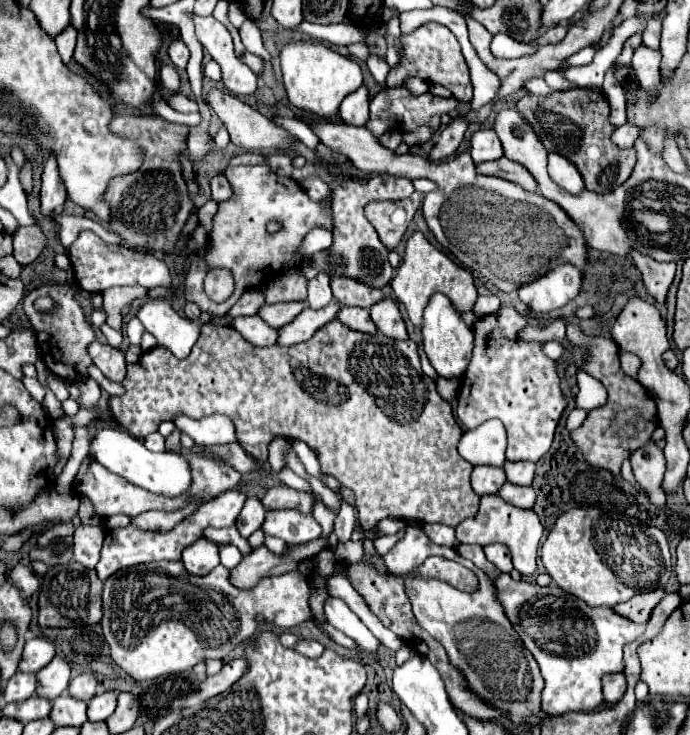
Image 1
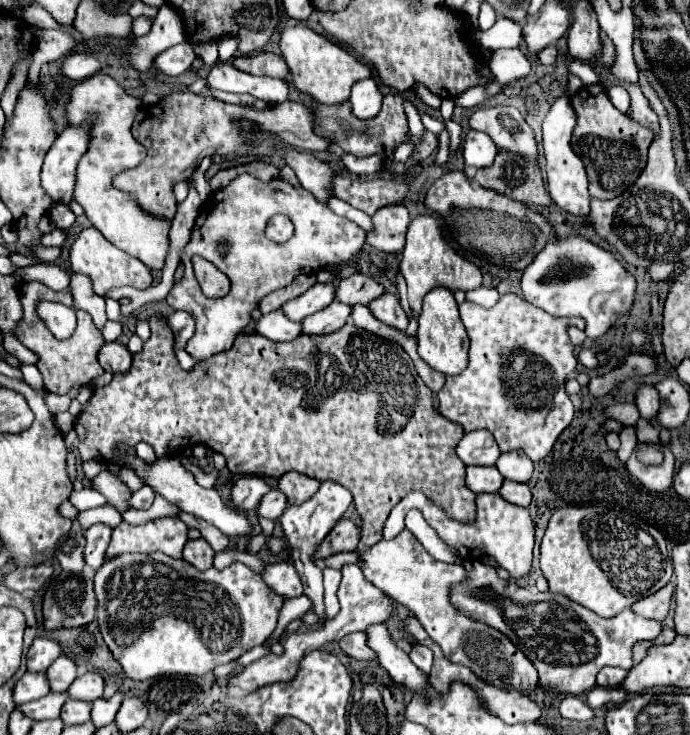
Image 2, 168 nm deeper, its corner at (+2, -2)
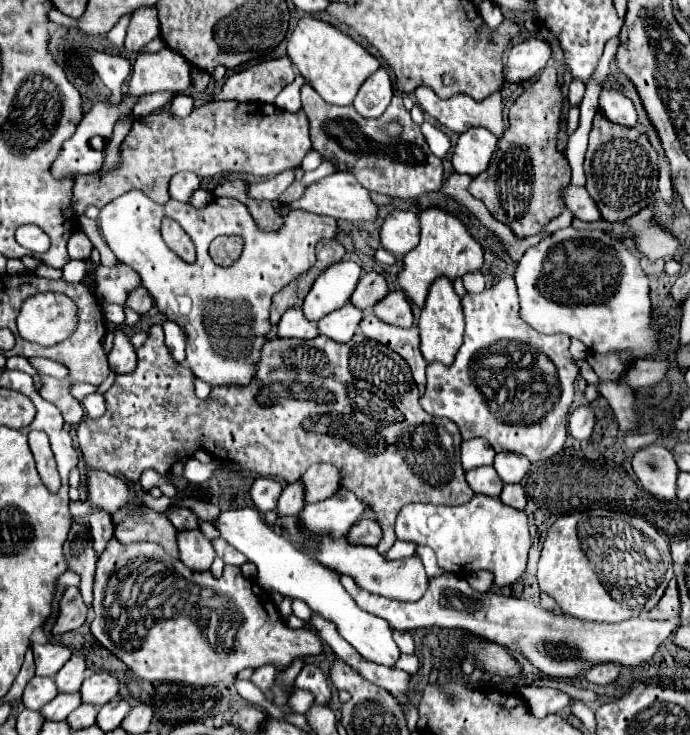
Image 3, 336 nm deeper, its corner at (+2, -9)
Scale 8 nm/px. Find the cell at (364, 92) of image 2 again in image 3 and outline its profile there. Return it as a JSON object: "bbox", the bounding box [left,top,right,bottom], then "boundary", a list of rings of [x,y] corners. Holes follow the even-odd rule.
{"bbox":[354,68,392,118],"boundary":[[[380,68],[376,70],[358,90],[354,98],[354,108],[364,118],[380,118],[392,100],[392,80],[390,74]]]}

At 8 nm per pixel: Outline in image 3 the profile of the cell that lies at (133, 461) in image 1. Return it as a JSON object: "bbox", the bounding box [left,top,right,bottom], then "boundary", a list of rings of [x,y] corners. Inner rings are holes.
{"bbox":[212,508,400,668],"boundary":[[[242,508],[242,510],[222,510],[216,520],[212,520],[220,536],[232,544],[236,550],[240,550],[250,562],[258,566],[256,582],[272,592],[280,592],[282,596],[300,598],[304,600],[314,612],[322,614],[324,618],[332,620],[338,626],[338,632],[348,640],[364,658],[384,664],[388,668],[396,666],[396,660],[400,658],[400,650],[392,638],[392,630],[386,620],[372,616],[356,606],[356,602],[350,598],[350,594],[342,588],[340,578],[334,570],[322,566],[316,560],[310,560],[302,554],[298,546],[294,546],[290,540],[286,540],[282,534],[274,532],[256,508]]]}

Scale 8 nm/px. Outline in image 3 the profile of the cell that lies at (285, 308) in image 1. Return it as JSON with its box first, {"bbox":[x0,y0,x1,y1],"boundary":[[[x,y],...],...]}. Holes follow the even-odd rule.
{"bbox":[302,260,362,322],"boundary":[[[342,260],[326,268],[314,282],[308,296],[304,298],[304,304],[302,304],[304,316],[316,322],[322,316],[344,306],[356,288],[360,272],[362,268],[352,260]]]}

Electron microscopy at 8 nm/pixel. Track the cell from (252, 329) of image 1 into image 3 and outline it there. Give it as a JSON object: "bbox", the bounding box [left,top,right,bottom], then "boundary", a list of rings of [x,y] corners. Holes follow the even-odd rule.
{"bbox":[278,308,318,338],"boundary":[[[292,308],[284,312],[282,320],[278,322],[278,338],[316,338],[318,328],[316,322],[308,322],[300,308]]]}

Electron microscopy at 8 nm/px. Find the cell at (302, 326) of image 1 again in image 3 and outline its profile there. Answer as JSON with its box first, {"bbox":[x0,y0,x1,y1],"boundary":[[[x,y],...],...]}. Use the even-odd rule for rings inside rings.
{"bbox":[318,302,362,342],"boundary":[[[348,302],[342,308],[318,320],[318,330],[322,336],[328,336],[336,342],[348,342],[354,336],[360,320],[362,320],[362,312]]]}

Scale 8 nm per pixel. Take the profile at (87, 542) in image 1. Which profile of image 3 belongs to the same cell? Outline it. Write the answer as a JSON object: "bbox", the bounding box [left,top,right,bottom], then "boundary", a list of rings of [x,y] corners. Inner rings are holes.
{"bbox":[90,512,114,554],"boundary":[[[92,512],[90,514],[90,528],[92,528],[92,536],[94,536],[94,548],[96,548],[96,554],[100,554],[108,540],[114,536],[114,524],[110,520],[110,514],[106,512]]]}

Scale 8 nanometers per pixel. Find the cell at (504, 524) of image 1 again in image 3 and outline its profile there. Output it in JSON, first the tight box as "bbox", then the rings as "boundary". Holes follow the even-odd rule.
{"bbox":[396,494,530,586],"boundary":[[[476,494],[470,502],[462,506],[434,506],[434,504],[406,504],[396,518],[396,536],[398,540],[412,540],[422,546],[430,546],[436,556],[438,564],[454,574],[468,574],[474,570],[490,570],[494,578],[498,580],[496,586],[510,586],[514,584],[524,572],[526,572],[526,558],[530,550],[530,532],[528,532],[528,518],[524,512],[516,512],[514,508],[508,508],[498,498],[490,498],[484,494]]]}

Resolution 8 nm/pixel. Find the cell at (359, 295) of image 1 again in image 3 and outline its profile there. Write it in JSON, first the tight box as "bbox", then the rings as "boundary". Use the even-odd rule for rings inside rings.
{"bbox":[350,272,388,310],"boundary":[[[366,272],[356,284],[356,290],[350,296],[350,302],[360,310],[370,310],[376,302],[380,302],[388,294],[388,284],[382,274]]]}

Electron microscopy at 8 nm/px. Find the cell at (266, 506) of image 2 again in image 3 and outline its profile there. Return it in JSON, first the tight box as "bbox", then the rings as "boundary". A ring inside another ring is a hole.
{"bbox":[276,484,304,516],"boundary":[[[288,484],[280,498],[278,498],[278,506],[276,506],[276,514],[280,516],[296,516],[300,512],[300,508],[304,506],[304,494],[302,494],[302,484]]]}

